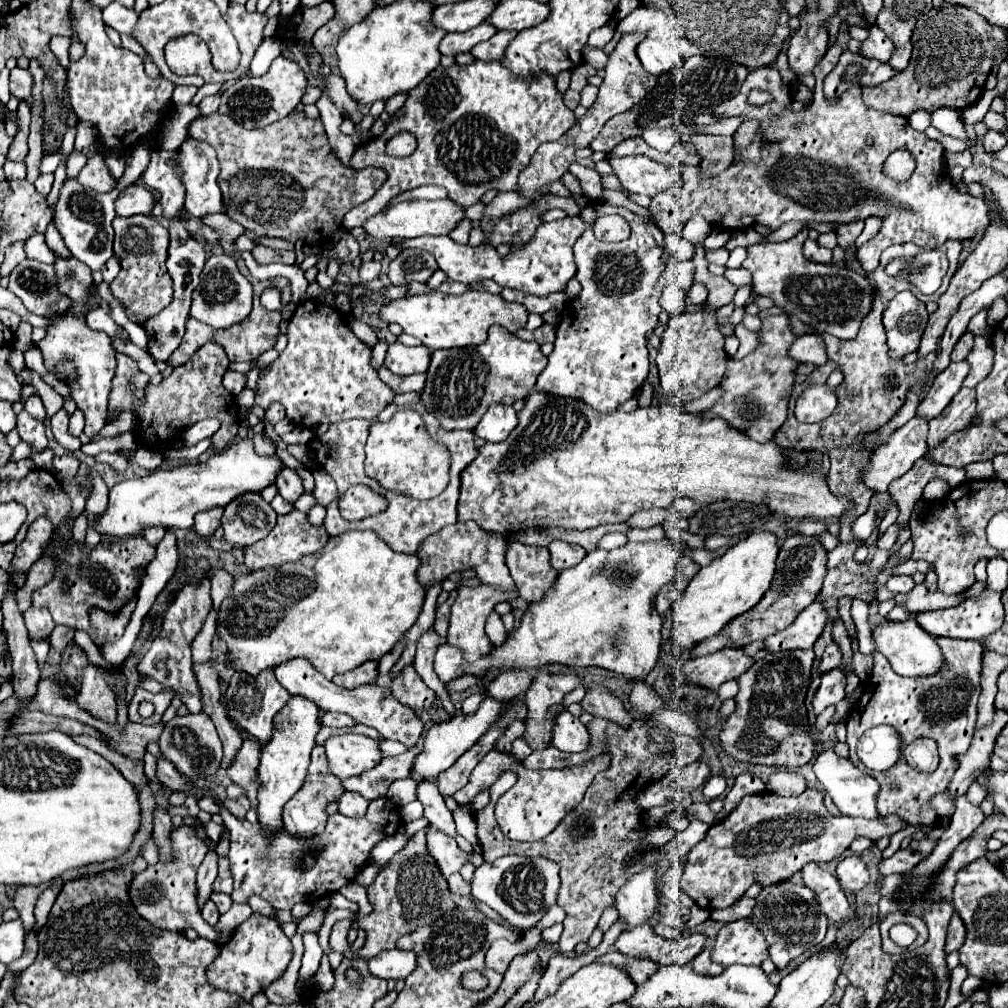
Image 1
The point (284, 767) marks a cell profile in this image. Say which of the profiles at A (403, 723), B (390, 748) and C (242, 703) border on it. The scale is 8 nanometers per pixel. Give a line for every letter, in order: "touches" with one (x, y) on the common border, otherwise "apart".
A: touches (308, 700)
B: apart
C: touches (272, 721)

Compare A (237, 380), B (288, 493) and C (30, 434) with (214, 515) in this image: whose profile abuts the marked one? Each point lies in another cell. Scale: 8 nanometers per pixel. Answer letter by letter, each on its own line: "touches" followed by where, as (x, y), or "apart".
A: apart
B: apart
C: apart

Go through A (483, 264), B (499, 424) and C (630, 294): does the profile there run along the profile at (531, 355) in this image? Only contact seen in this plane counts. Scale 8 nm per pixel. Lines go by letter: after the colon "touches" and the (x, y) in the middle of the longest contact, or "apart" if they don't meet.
A: apart
B: touches (487, 409)
C: touches (540, 373)

